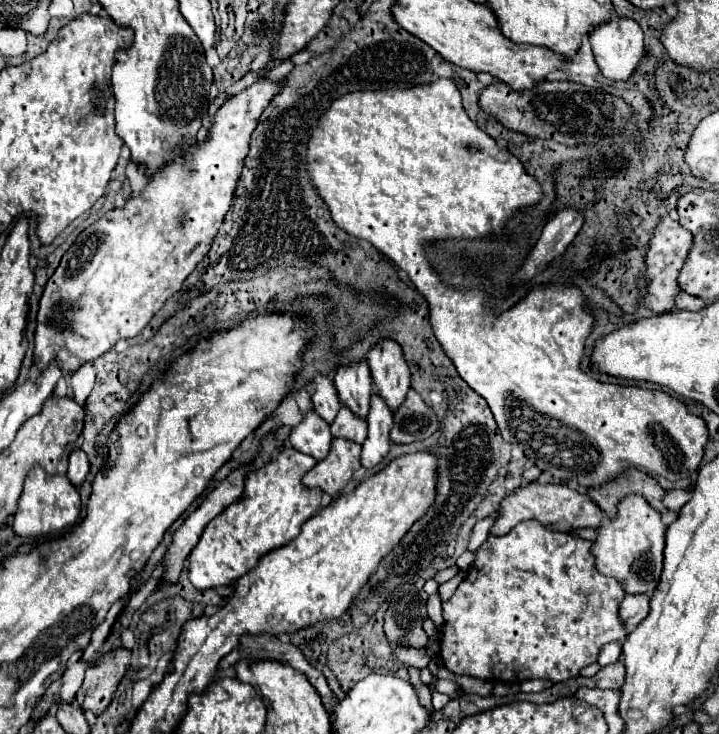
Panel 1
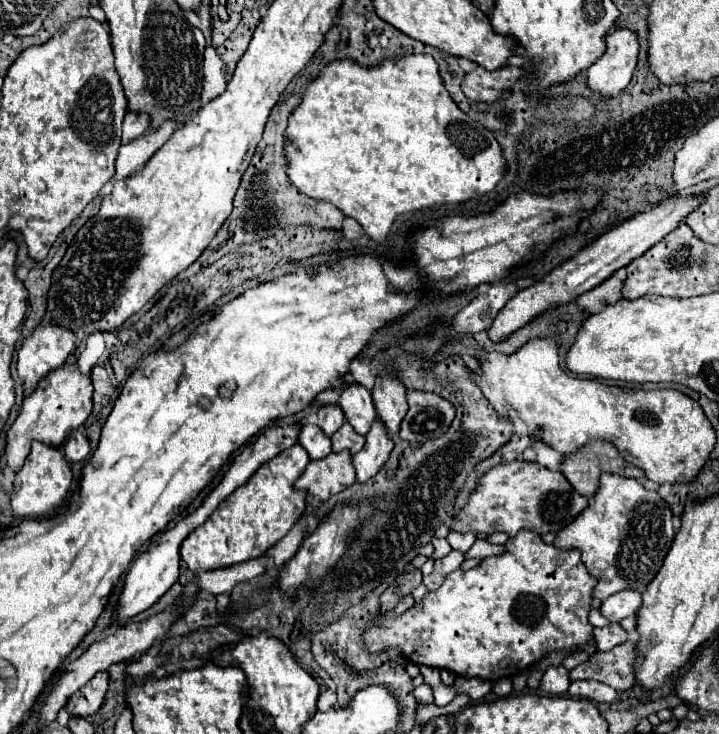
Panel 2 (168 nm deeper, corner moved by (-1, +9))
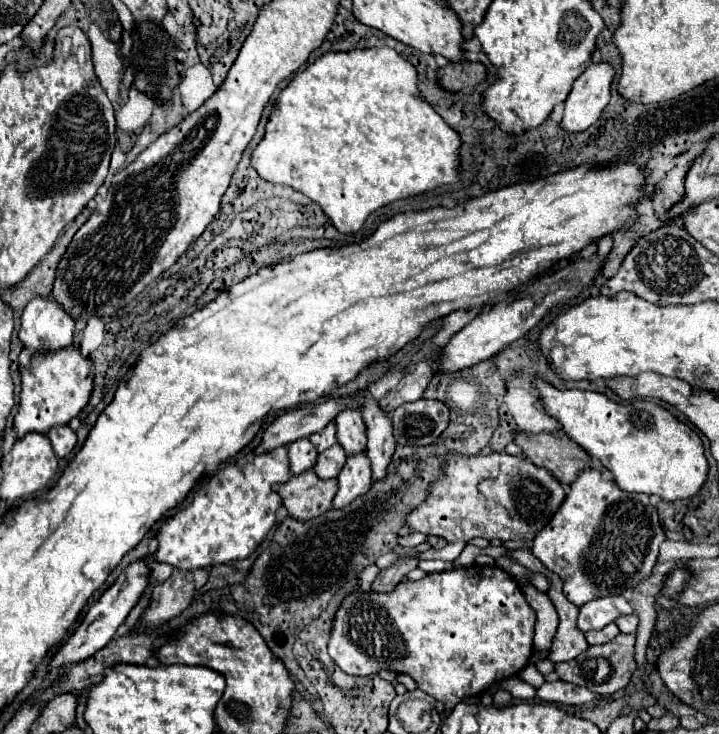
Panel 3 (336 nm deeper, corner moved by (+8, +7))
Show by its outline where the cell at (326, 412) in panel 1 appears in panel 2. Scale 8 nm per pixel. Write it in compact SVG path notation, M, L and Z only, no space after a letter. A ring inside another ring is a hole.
M325 406L325 408L319 408L317 412L317 426L325 432L325 436L331 438L331 434L335 434L343 424L345 424L345 414L341 408L337 406Z

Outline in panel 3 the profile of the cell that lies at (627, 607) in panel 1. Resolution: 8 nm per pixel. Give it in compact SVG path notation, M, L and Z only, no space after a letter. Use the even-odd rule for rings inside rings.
M608 596L608 598L592 600L580 606L578 628L582 632L600 630L624 614L632 614L632 606L624 596Z

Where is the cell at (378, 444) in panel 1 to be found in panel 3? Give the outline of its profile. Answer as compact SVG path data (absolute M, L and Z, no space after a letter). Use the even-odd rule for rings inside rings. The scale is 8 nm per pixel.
M366 452L348 456L342 472L338 474L338 492L334 496L334 508L348 506L356 496L362 496L372 486L372 468Z

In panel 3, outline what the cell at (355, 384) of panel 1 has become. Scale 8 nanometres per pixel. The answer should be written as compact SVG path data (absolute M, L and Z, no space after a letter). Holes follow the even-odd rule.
M346 408L336 418L336 438L344 446L346 454L358 454L366 448L366 426L360 410Z

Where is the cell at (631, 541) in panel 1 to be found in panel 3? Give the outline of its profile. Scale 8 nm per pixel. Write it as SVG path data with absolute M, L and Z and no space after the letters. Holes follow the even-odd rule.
M588 468L580 472L576 482L570 486L570 492L560 506L560 512L556 512L550 524L534 538L532 552L548 570L556 572L562 578L566 598L572 604L582 606L596 598L626 594L634 590L642 580L650 578L656 566L660 544L664 540L666 534L660 526L656 506L650 504L650 498L646 494L624 492L614 484L614 480L602 480L598 468Z

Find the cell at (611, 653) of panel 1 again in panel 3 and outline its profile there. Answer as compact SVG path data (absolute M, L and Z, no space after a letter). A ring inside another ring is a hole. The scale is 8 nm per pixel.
M612 622L608 626L604 626L602 630L588 630L586 632L586 642L592 646L592 644L604 644L604 642L610 642L616 634L618 634L618 626Z

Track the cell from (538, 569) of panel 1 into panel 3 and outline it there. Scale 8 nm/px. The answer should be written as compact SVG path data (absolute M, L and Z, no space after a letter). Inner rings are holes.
M498 566L452 568L426 574L418 582L400 582L394 592L358 590L348 594L338 608L328 652L344 672L354 676L368 676L380 670L410 674L420 690L440 702L448 702L446 710L450 710L464 696L478 696L494 682L518 674L528 664L534 654L534 624L536 612L526 602L520 584L512 576L502 580Z

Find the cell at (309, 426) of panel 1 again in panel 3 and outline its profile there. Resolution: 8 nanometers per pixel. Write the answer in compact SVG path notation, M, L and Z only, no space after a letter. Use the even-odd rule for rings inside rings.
M300 438L288 444L288 458L290 458L290 470L292 474L300 474L308 468L314 468L318 452L308 438Z

